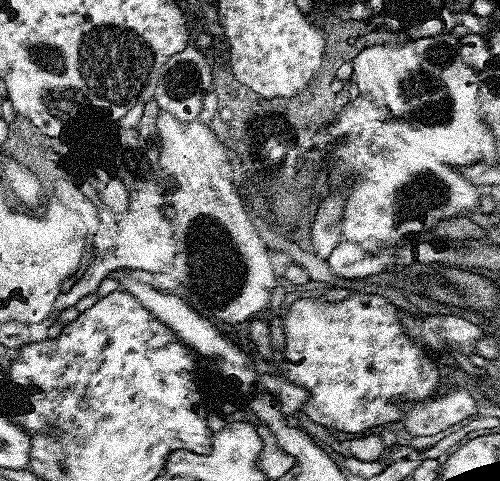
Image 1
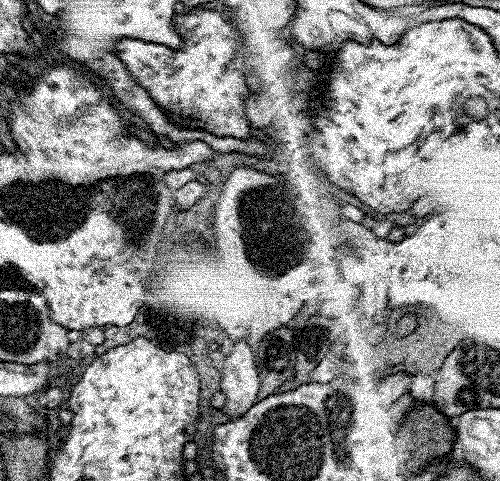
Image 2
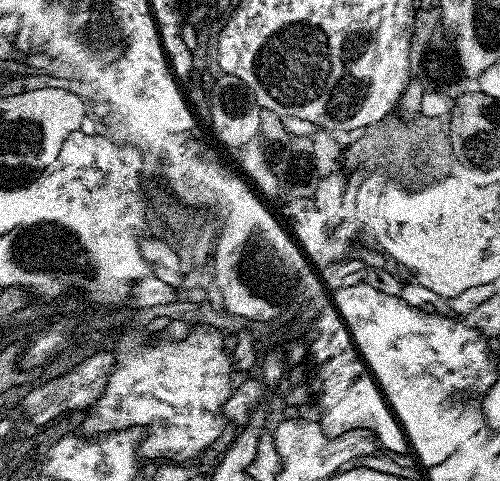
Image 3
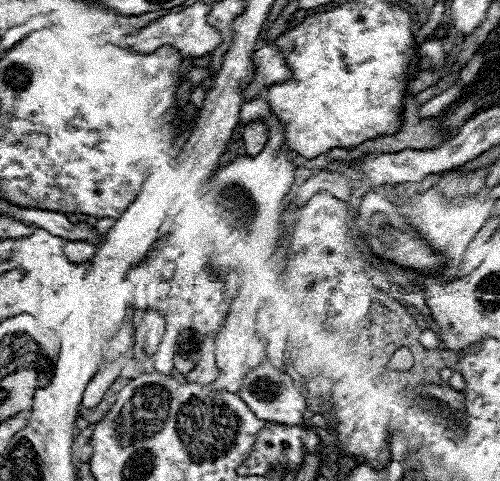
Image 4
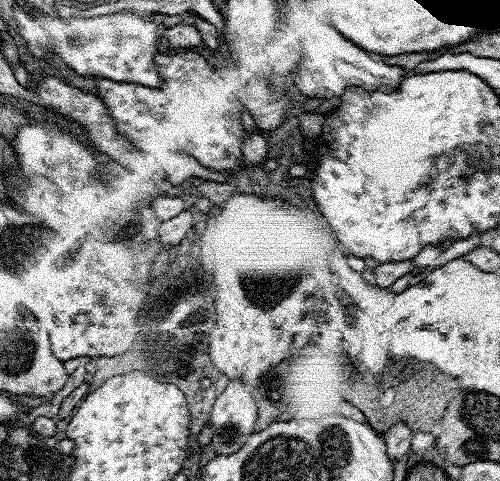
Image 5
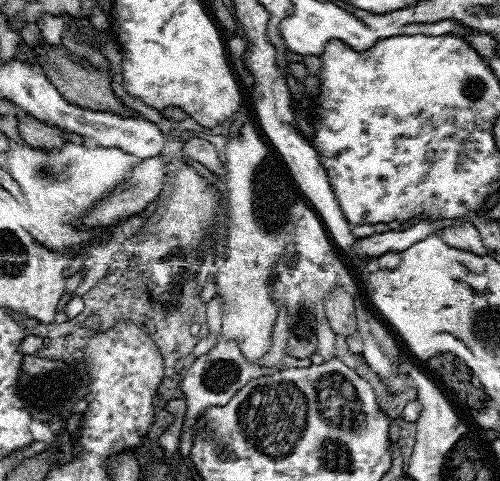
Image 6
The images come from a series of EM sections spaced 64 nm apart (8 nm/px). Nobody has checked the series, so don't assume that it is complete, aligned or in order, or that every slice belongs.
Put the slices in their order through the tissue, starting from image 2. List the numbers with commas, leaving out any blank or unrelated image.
2, 5, 3, 1, 6, 4

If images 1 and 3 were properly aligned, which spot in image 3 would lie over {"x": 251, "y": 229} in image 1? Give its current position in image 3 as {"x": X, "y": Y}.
{"x": 228, "y": 232}

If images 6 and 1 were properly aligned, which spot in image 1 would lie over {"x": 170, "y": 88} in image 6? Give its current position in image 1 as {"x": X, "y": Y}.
{"x": 352, "y": 314}

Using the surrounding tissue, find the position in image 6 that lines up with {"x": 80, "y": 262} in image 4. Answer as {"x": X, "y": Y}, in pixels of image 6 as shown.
{"x": 388, "y": 275}

